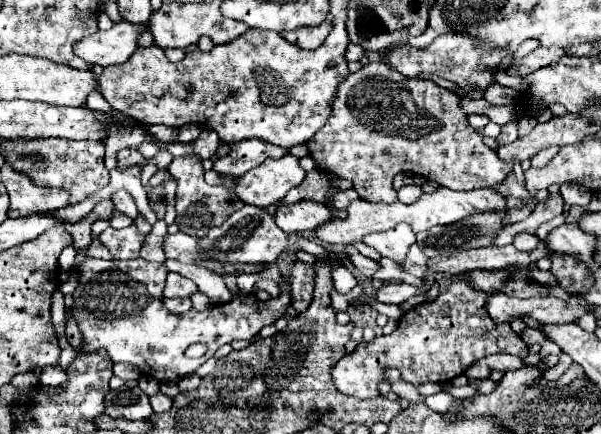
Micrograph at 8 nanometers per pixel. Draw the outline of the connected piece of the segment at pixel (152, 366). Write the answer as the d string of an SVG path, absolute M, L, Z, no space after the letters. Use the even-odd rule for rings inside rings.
M87 258L81 264L75 264L71 268L71 272L79 274L79 284L73 292L75 298L75 308L73 308L73 316L79 324L79 330L83 334L84 347L78 355L98 351L99 348L107 350L107 356L113 362L125 362L125 364L133 364L141 370L143 376L151 376L159 382L171 382L177 384L179 378L193 374L205 360L209 360L215 350L223 344L229 344L237 338L245 338L251 340L255 334L259 334L259 330L267 324L275 324L275 320L279 320L289 304L291 298L277 298L277 302L271 302L271 306L267 304L257 304L253 302L255 294L249 296L239 296L233 298L227 304L217 304L211 308L205 308L203 312L199 310L191 310L185 314L173 314L163 306L163 288L165 288L165 276L167 276L167 266L165 264L157 264L157 262L147 262L147 260L97 260L97 258ZM189 344L205 344L209 350L203 358L191 360L185 356L185 350Z

